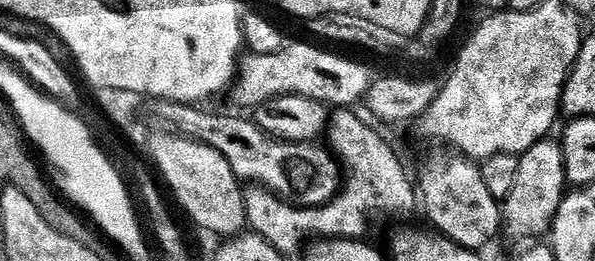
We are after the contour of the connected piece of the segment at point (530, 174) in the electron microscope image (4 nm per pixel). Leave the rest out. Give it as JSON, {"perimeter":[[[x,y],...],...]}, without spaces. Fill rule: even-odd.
{"perimeter":[[[551,138],[538,140],[527,153],[519,156],[517,178],[513,178],[513,188],[501,204],[502,231],[515,240],[527,240],[523,242],[546,237],[568,188],[562,143],[555,141],[554,144]]]}

